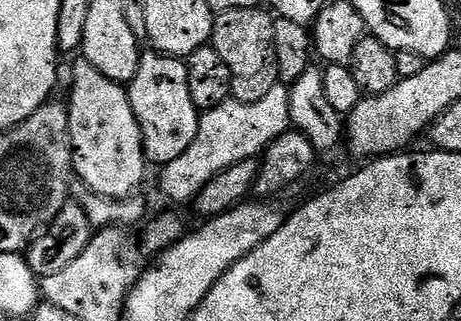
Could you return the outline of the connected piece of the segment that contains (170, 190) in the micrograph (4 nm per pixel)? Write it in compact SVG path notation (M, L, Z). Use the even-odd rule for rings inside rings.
M280 84L265 96L265 100L257 100L253 104L245 104L228 100L222 102L217 108L206 111L199 119L199 131L189 144L189 148L177 160L173 160L169 165L162 167L159 178L159 186L163 189L163 194L167 198L172 198L175 202L190 203L200 192L212 182L218 174L229 169L229 167L244 162L250 158L258 159L263 151L270 146L273 140L277 140L291 126L291 95L286 85Z

